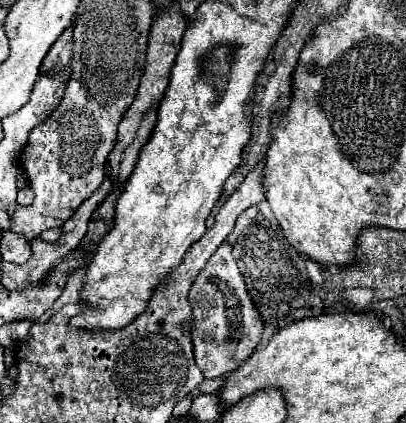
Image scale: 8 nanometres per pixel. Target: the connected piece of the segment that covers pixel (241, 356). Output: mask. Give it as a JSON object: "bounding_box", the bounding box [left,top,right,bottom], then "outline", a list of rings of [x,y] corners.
{"bounding_box":[187,240,263,378],"outline":[[[227,240],[213,252],[207,266],[197,274],[187,300],[193,308],[189,320],[193,354],[203,376],[219,378],[239,368],[259,346],[263,322],[247,294],[243,276],[237,268],[237,260],[231,256],[231,246]]]}

